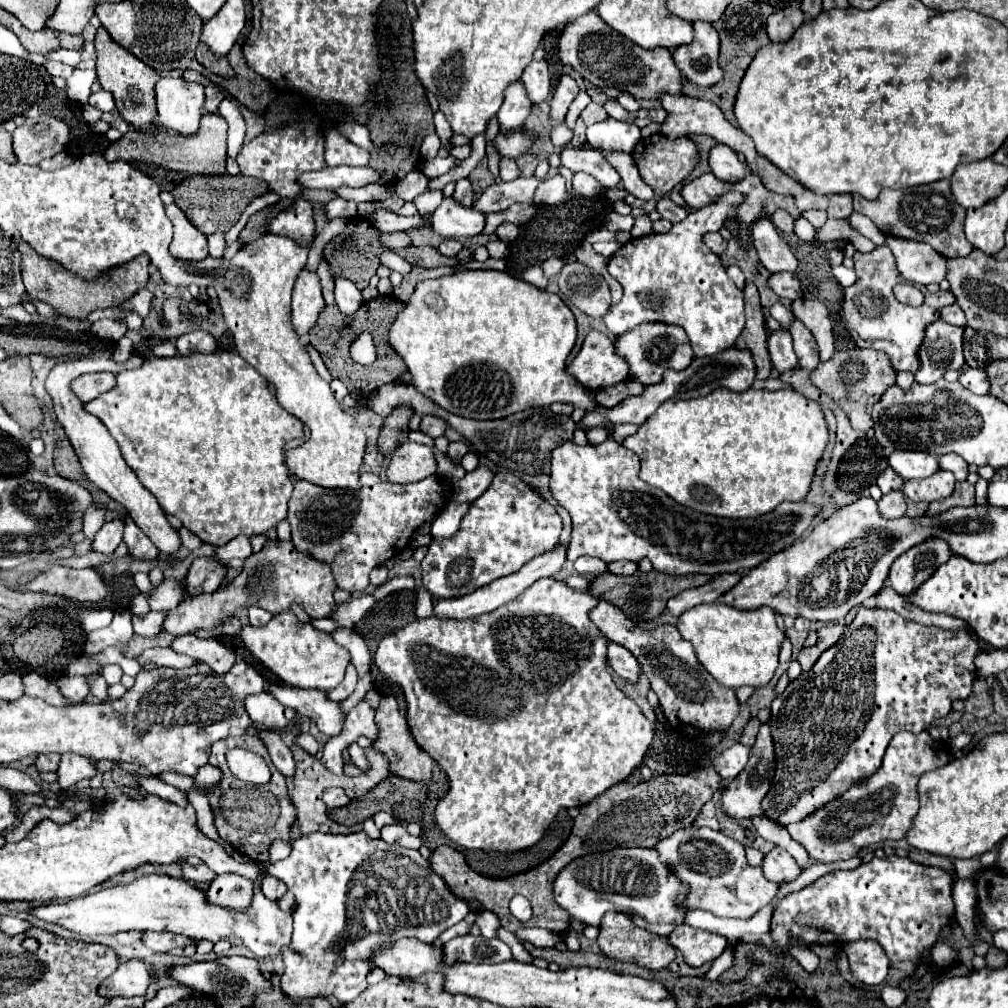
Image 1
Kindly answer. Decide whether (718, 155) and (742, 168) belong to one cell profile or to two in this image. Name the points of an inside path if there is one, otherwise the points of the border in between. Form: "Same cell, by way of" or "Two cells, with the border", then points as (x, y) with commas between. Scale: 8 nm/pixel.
Same cell, by way of (734, 163)

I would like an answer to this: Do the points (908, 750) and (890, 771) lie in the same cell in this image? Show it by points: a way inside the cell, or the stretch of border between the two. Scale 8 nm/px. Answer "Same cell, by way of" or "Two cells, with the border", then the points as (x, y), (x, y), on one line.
Same cell, by way of (894, 774)

